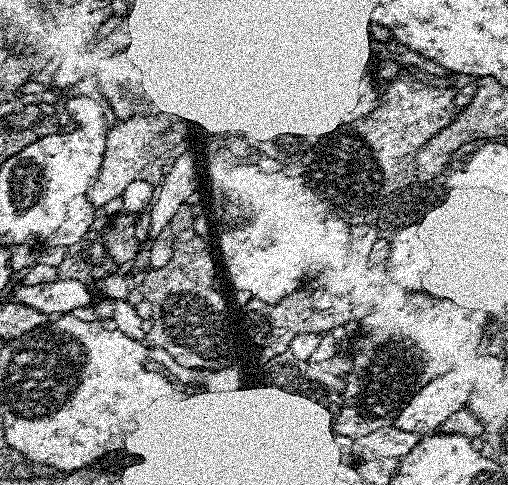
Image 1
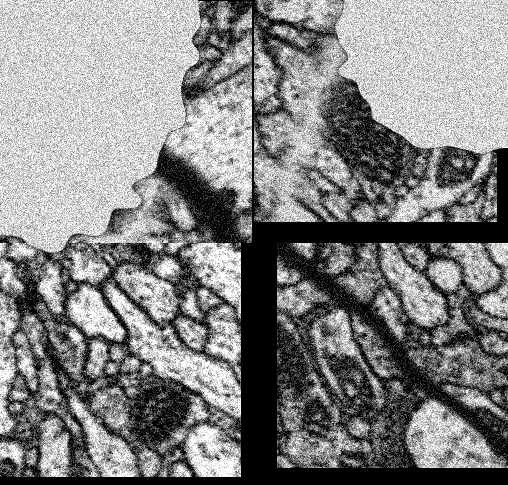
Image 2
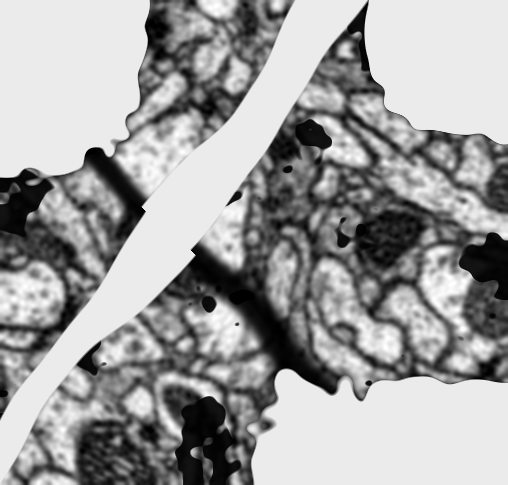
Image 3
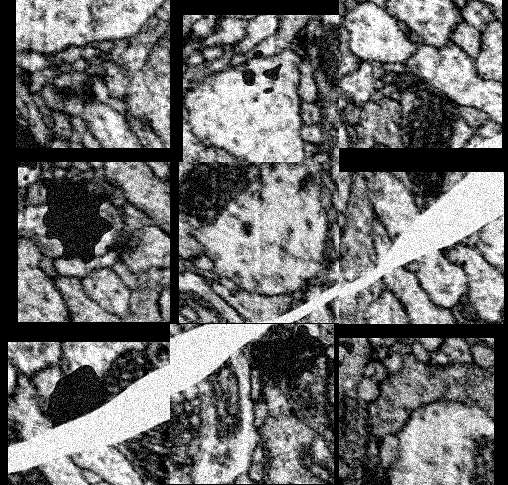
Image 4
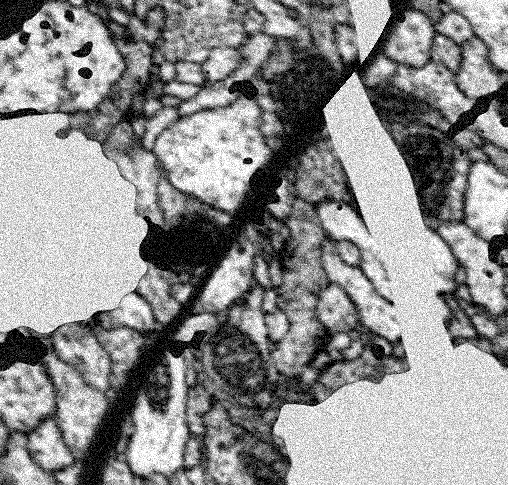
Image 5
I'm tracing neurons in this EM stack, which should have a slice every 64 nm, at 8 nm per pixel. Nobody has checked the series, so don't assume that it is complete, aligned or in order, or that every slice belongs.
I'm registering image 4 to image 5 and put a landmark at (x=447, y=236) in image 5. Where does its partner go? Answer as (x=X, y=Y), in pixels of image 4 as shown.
(x=462, y=265)

